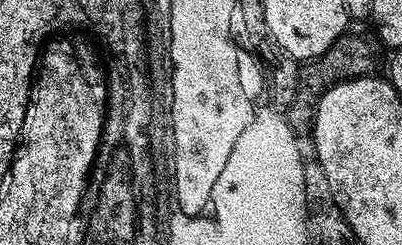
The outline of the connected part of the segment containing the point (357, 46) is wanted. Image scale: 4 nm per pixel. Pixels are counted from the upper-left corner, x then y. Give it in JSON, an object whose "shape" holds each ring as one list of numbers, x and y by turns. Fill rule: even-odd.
{"shape":[[355,20,348,25,343,34,337,36,325,52,302,63,299,87,295,89,295,103,291,105,286,115,287,123,296,138,300,140,311,138,311,125,315,123,315,105,330,86,335,86,338,82,347,82,350,78,365,78,378,71,375,69,379,66,379,50,381,51,379,35,366,21]]}

